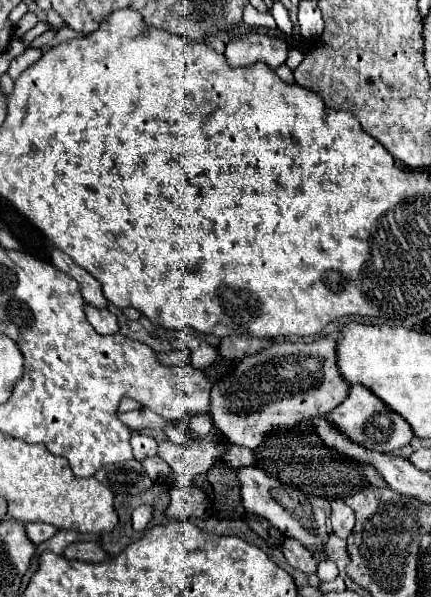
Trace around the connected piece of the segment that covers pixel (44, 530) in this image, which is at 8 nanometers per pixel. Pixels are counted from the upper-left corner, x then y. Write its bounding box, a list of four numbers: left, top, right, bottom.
[26,523,58,545]

